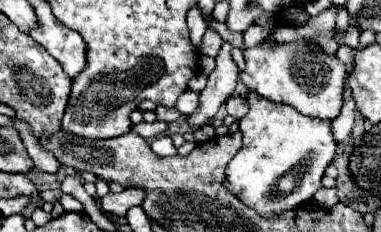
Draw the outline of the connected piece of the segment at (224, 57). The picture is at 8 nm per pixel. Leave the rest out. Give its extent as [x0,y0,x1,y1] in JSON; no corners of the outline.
[188,41,240,125]

